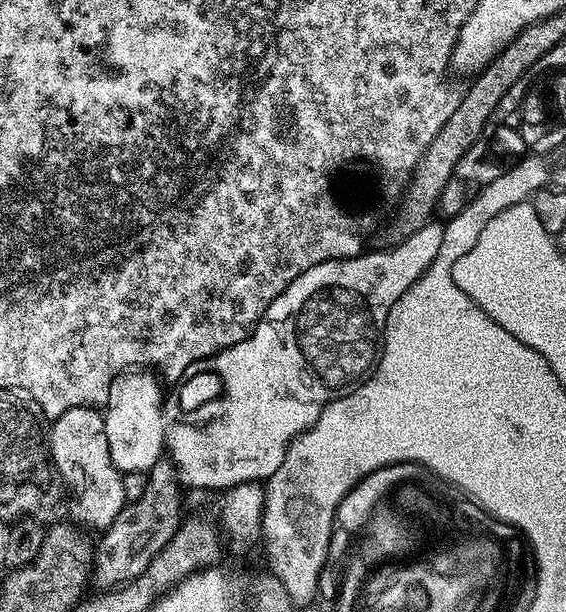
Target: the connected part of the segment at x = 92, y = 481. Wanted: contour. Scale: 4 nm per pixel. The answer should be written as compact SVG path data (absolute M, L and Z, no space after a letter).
M79 406L70 408L70 412L62 412L62 416L51 423L48 448L52 451L54 464L64 477L64 485L70 495L66 502L67 517L85 531L107 530L110 524L114 524L114 516L122 512L126 503L122 492L124 474L110 460L103 413L90 406Z

